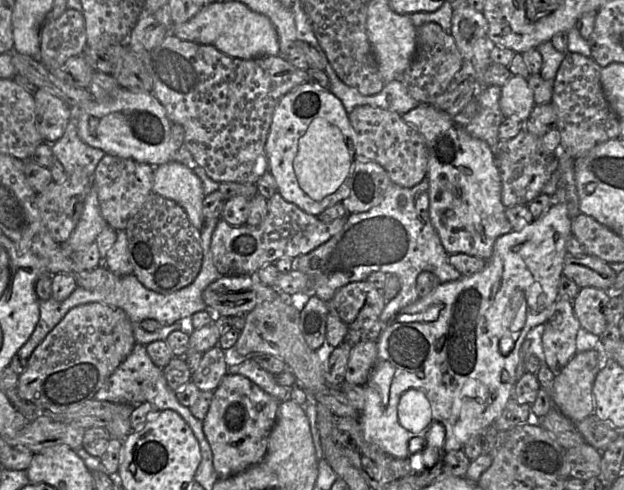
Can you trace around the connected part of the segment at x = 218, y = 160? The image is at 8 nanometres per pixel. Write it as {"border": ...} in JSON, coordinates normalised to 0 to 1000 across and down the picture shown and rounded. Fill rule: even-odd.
{"border":[[[269,69],[240,104],[244,192],[260,212],[274,251],[288,253],[296,267],[295,298],[317,339],[345,371],[410,376],[431,347],[425,294],[438,229],[449,202],[473,178],[494,167],[492,145],[462,129],[452,114],[378,120],[341,94],[295,84]]]}

